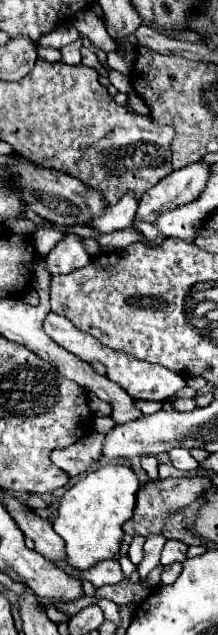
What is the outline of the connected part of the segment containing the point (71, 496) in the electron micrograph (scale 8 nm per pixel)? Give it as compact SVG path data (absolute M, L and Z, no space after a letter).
M103 465L73 485L59 505L59 515L53 529L65 541L67 563L75 569L91 569L103 559L111 559L119 551L123 523L133 515L135 497L139 491L137 475L125 465Z

